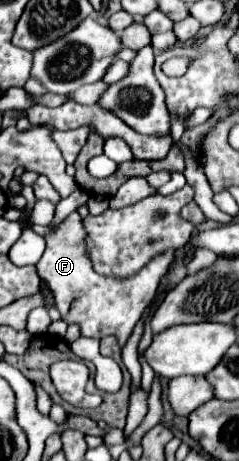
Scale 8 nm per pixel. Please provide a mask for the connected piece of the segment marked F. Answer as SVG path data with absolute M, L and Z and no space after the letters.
M71 212L55 228L33 226L33 230L47 242L45 254L37 262L37 272L39 278L45 282L45 286L49 286L49 290L55 294L57 310L61 312L63 320L67 324L79 324L81 334L89 338L115 336L119 346L123 348L135 324L141 320L143 308L147 308L149 302L153 300L159 280L169 270L169 264L175 258L173 250L165 250L163 254L155 256L129 278L115 278L115 276L101 276L93 270L87 252L87 232L83 228L79 212Z

